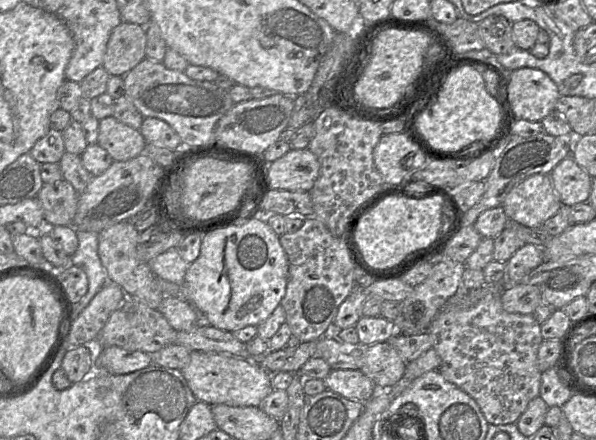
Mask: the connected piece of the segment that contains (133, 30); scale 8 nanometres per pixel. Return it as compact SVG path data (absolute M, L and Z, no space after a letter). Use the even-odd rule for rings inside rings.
M122 21L112 30L102 64L110 75L125 76L146 58L145 27Z

